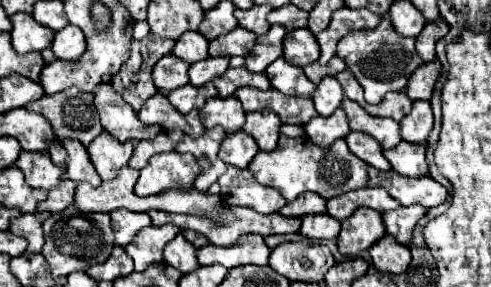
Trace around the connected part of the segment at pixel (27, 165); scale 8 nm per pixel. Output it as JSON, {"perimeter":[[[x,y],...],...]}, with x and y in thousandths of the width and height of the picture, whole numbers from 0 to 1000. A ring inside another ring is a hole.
{"perimeter":[[[45,526],[37,561],[33,561],[33,582],[45,589],[45,603],[53,617],[53,638],[61,652],[73,652],[73,659],[102,666],[122,638],[122,617],[126,617],[126,589],[118,589],[102,561],[98,533]]]}

